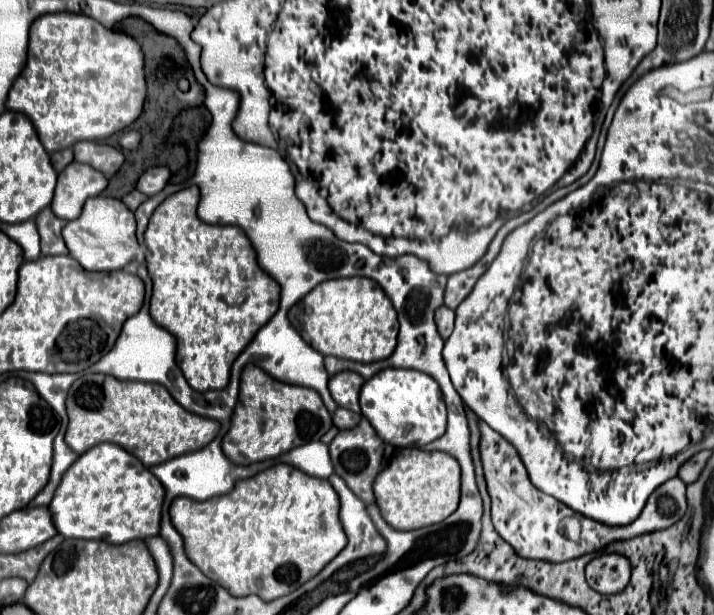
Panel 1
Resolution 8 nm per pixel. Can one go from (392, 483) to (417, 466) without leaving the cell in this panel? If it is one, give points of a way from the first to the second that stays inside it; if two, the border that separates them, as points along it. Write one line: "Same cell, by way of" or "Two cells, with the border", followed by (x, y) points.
Same cell, by way of (400, 487), (403, 479)

